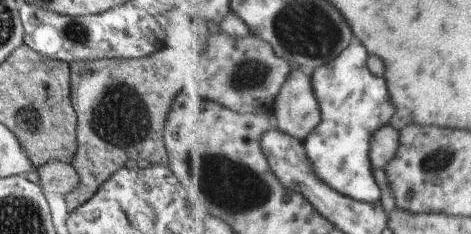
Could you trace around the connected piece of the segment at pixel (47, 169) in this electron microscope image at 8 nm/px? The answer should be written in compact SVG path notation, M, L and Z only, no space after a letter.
M49 161L38 165L35 171L39 175L37 184L45 194L55 192L66 195L76 189L80 181L71 164L61 161Z

